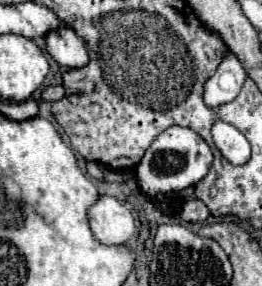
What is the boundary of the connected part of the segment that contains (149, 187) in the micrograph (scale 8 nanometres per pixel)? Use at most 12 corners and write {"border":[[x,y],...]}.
{"border":[[192,129],[162,131],[138,163],[144,193],[182,191],[214,155]]}

